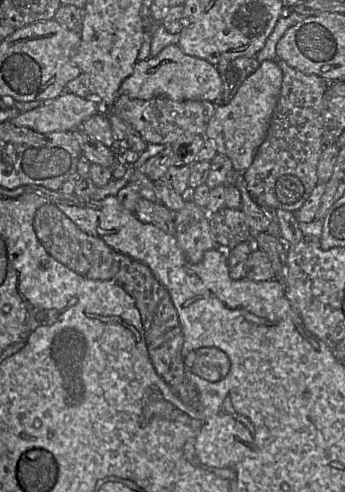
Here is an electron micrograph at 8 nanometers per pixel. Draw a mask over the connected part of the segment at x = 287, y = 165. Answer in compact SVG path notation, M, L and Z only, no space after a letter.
M276 59L283 73L281 92L268 133L252 164L243 173L252 199L260 206L297 212L318 184L317 165L324 149L322 136L323 97L329 82L304 74L284 60Z

